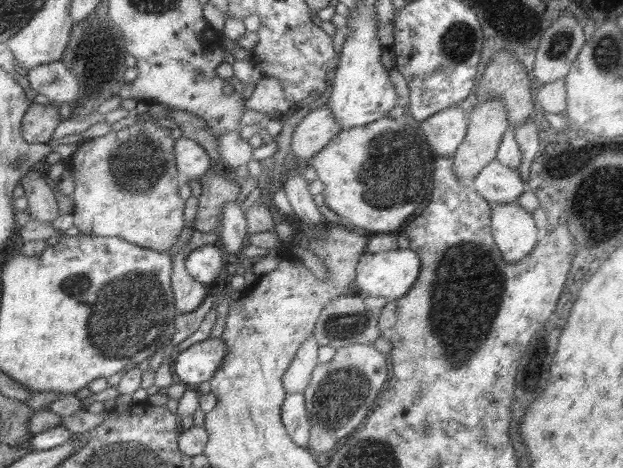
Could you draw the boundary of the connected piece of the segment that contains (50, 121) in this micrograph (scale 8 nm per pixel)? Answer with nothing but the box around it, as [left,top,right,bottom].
[23,105,64,144]

